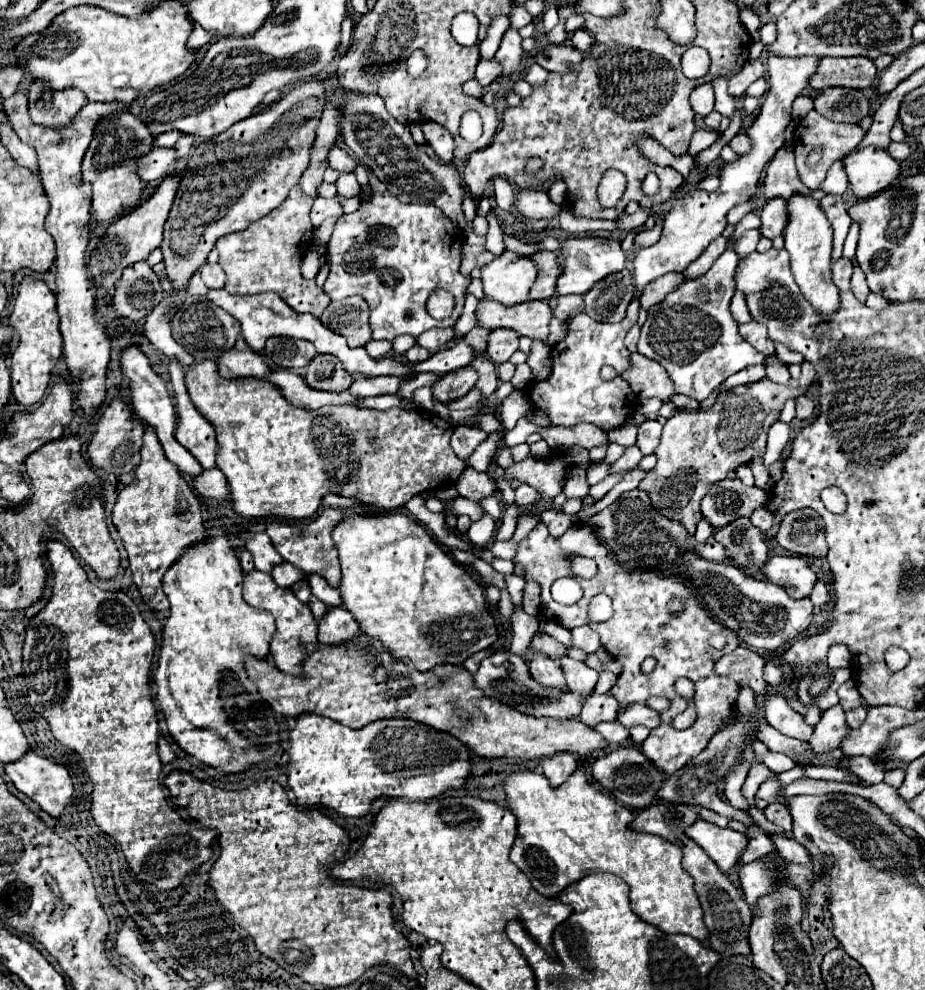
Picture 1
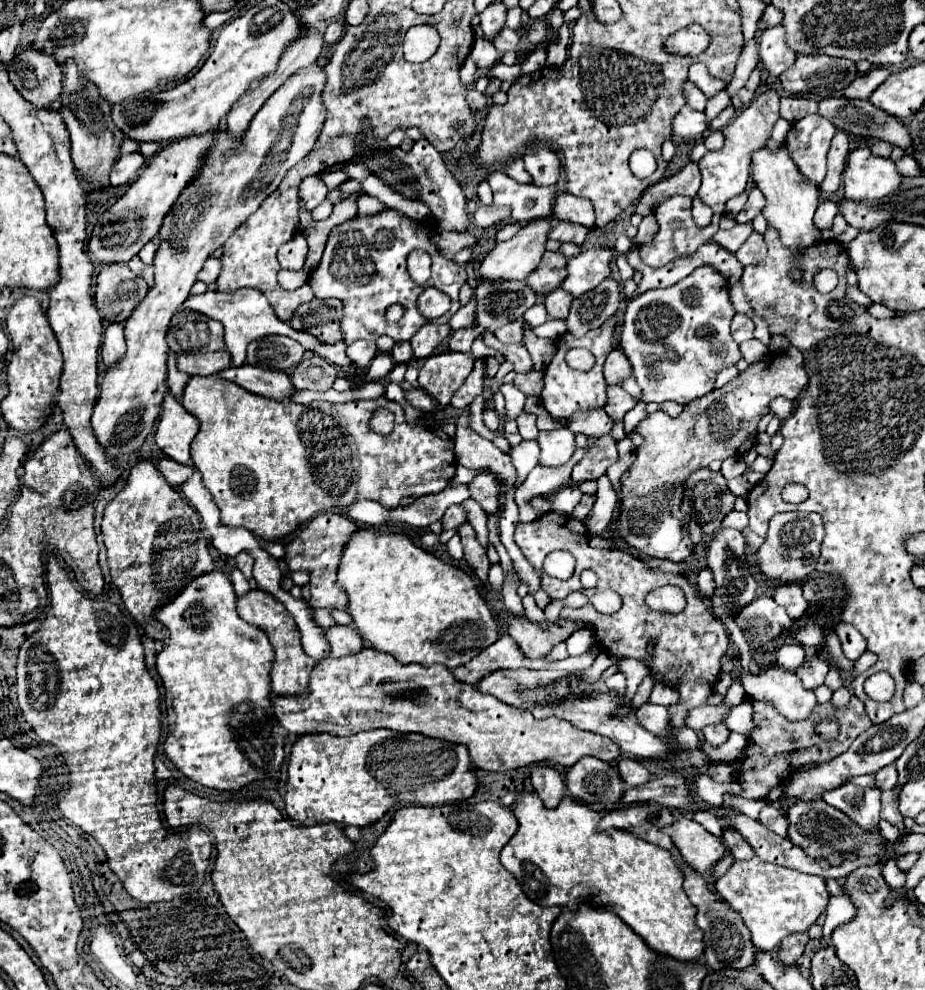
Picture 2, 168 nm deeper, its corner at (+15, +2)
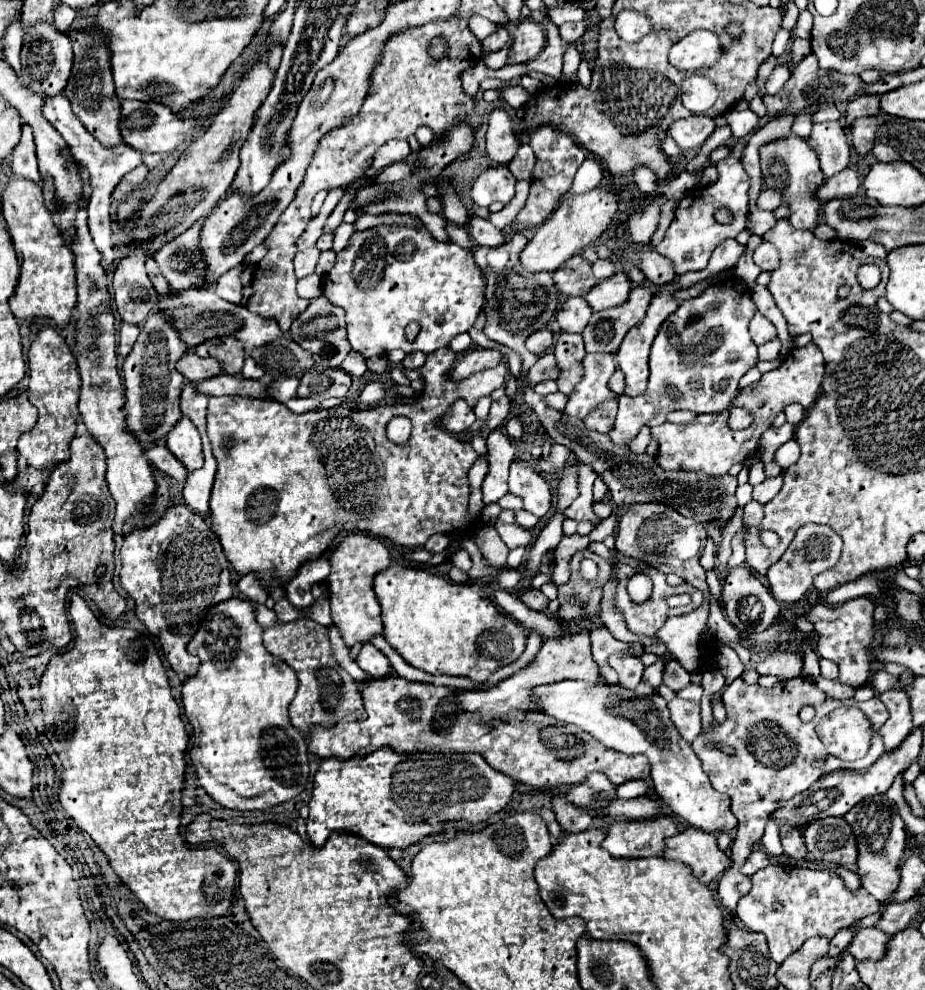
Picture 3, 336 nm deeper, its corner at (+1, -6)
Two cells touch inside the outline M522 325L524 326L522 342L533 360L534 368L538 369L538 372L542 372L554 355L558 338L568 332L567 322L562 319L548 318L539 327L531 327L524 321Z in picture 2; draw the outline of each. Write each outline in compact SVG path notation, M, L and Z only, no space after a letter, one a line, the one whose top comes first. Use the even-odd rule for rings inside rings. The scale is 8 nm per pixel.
M548 318L542 325L533 328L533 332L537 337L546 337L557 342L558 338L561 338L564 333L568 332L567 322L562 319L550 319Z
M523 321L522 325L524 326L522 342L533 360L534 368L538 369L538 372L542 372L551 361L557 348L557 343L546 337L537 337L533 332L534 327L531 327L528 323Z

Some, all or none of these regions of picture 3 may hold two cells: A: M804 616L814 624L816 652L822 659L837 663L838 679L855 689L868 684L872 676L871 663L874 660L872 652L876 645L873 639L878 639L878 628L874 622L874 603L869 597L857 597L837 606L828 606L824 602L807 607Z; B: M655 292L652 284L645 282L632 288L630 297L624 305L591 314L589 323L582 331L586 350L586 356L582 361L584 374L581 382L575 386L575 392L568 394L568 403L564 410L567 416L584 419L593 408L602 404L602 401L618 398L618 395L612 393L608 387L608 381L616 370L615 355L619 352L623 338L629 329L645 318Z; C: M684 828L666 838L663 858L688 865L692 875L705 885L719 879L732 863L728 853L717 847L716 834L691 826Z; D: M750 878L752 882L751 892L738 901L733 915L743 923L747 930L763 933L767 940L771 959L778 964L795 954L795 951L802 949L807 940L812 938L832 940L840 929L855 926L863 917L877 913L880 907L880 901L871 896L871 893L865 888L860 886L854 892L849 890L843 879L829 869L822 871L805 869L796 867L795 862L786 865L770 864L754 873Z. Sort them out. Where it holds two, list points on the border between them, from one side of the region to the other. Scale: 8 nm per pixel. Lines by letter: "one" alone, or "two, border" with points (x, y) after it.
A: one
B: two, border (586, 354), (606, 352), (614, 355)
C: one
D: one

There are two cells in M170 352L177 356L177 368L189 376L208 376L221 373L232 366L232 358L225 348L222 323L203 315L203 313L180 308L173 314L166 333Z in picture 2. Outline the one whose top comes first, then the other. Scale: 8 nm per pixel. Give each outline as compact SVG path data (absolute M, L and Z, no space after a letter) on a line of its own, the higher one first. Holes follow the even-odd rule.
M184 308L173 314L166 340L170 352L175 355L210 353L226 349L224 328L220 321Z
M226 349L199 354L181 353L177 356L177 368L189 376L218 374L231 366L232 358Z

